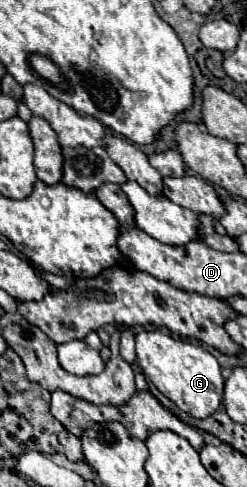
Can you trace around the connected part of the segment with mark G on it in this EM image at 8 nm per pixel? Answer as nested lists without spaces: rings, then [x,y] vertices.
[[[141,330],[137,336],[137,362],[145,376],[157,386],[161,394],[173,400],[183,412],[195,418],[207,418],[223,402],[223,374],[217,358],[203,346],[175,340],[159,330]]]

